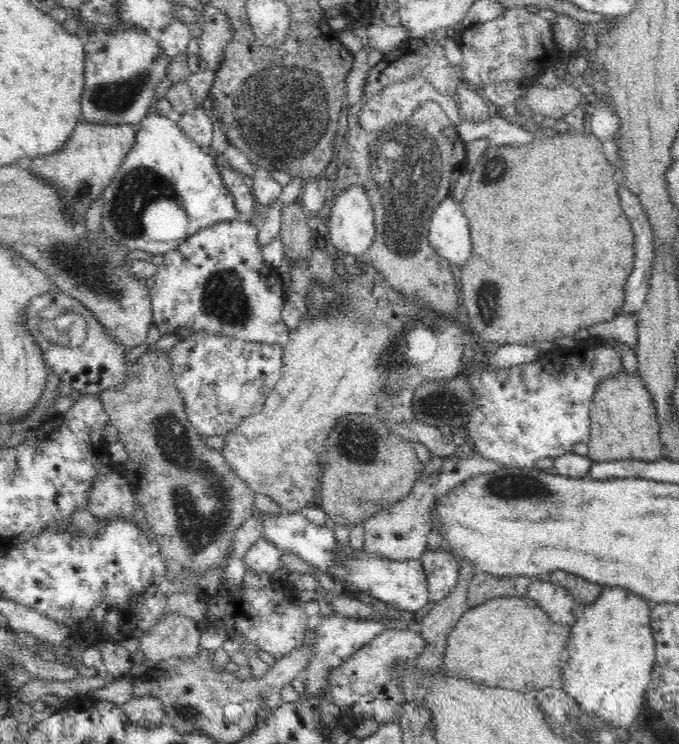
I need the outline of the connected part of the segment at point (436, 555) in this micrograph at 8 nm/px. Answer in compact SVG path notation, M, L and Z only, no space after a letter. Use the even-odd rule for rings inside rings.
M427 547L422 558L422 567L426 572L427 589L430 600L438 602L442 600L457 583L460 575L458 558L448 552L447 548L440 547L431 550Z

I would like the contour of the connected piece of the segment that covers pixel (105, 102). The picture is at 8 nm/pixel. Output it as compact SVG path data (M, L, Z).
M126 26L114 33L94 33L84 36L85 44L85 83L82 100L82 121L94 124L137 124L156 102L155 90L158 84L168 78L170 60L162 53L154 33L140 30L135 26Z

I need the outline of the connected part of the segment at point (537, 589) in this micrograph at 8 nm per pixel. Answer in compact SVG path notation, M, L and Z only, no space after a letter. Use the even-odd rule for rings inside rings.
M532 578L526 595L546 611L552 623L575 627L577 618L574 616L574 606L578 614L578 603L575 604L574 597L564 587L552 581L543 582Z

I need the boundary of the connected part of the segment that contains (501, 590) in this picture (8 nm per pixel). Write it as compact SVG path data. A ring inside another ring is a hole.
M475 572L468 584L466 607L481 605L487 600L503 595L513 595L515 585L511 578L488 576L486 573Z

